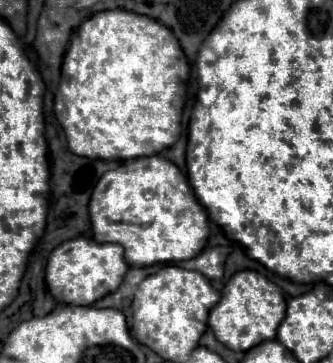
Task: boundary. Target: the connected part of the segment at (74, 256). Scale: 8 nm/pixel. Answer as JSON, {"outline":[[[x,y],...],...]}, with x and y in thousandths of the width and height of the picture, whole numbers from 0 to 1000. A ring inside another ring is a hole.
{"outline":[[[228,653],[192,664],[150,697],[138,730],[138,780],[168,829],[204,840],[270,840],[348,802],[378,747],[384,725],[372,719],[372,686],[360,686],[360,675],[300,675],[282,658]]]}

